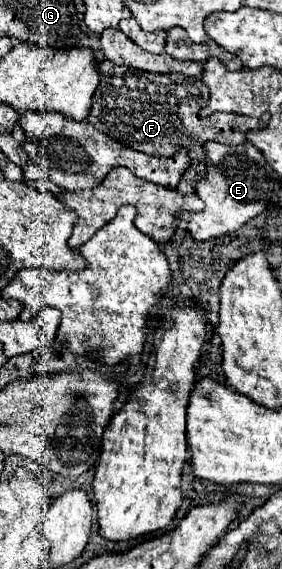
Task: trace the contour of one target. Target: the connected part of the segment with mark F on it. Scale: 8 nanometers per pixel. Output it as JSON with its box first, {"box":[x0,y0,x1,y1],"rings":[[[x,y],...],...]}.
{"box":[87,61,211,181],"rings":[[[101,61],[99,73],[101,81],[95,89],[87,121],[111,139],[149,155],[169,157],[177,147],[185,147],[191,157],[189,179],[197,181],[205,173],[203,143],[211,141],[211,137],[203,137],[203,117],[199,117],[199,109],[207,103],[203,81],[179,73],[143,73],[111,61]]]}

